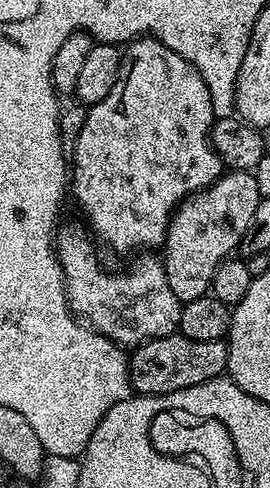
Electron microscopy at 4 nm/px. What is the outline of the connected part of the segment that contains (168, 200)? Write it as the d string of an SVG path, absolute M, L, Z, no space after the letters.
M141 36L123 49L118 82L114 82L110 94L87 112L88 121L76 136L76 149L70 152L71 199L76 199L81 214L88 219L91 235L101 245L109 244L116 252L131 254L159 249L176 208L188 196L211 187L225 171L224 161L210 139L214 123L212 99L202 74L161 40Z

